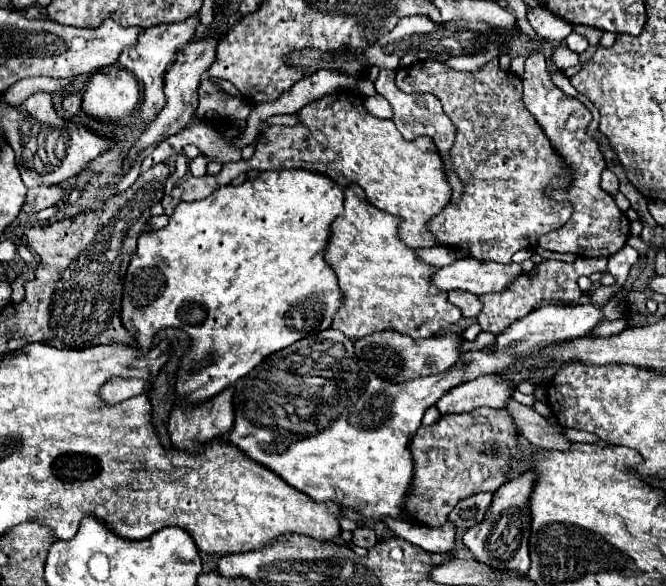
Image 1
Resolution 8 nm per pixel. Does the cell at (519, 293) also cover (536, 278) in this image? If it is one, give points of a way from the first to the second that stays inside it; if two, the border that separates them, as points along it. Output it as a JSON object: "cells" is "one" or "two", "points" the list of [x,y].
{"cells":"one","points":[[532,290]]}

